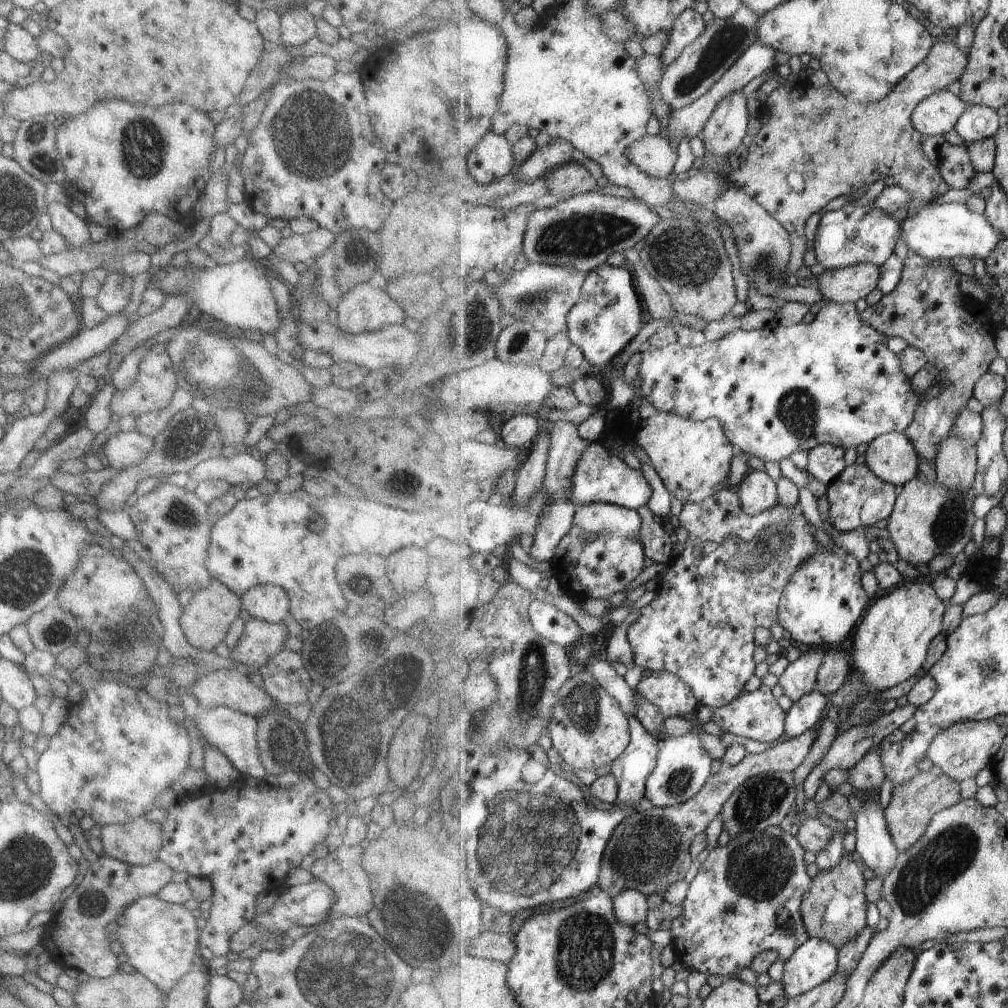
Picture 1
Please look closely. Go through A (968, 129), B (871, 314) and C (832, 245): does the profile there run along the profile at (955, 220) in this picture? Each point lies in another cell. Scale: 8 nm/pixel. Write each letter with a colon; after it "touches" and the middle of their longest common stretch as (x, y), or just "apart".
A: apart
B: touches (928, 258)
C: touches (899, 229)

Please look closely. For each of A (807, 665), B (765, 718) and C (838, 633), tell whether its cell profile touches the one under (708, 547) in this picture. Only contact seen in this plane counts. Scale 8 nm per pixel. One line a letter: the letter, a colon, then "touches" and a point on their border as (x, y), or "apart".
A: apart
B: touches (729, 702)
C: touches (791, 578)

